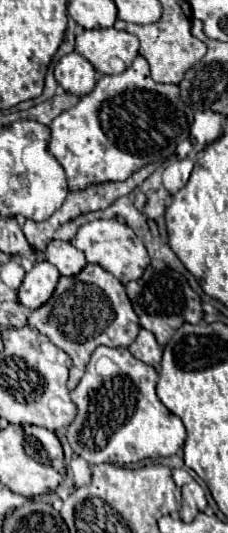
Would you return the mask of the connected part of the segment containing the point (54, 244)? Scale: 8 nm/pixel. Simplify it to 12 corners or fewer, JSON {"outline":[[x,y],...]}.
{"outline":[[51,241],[45,259],[61,275],[77,275],[85,255],[67,241]]}

